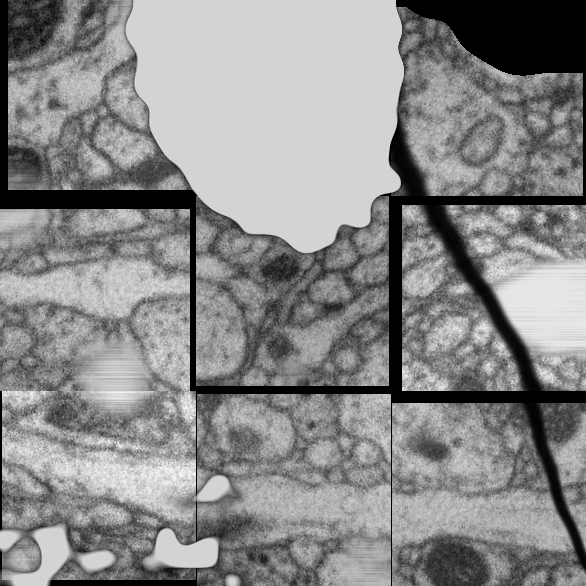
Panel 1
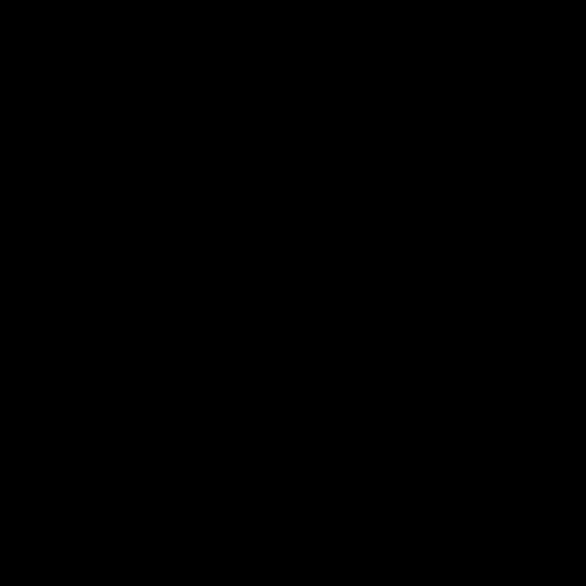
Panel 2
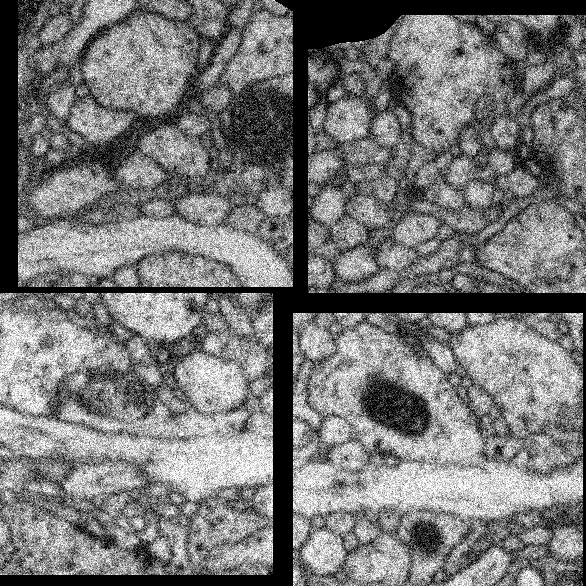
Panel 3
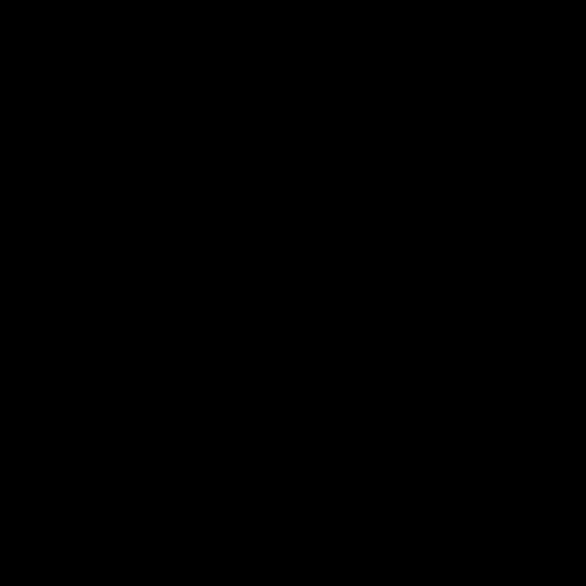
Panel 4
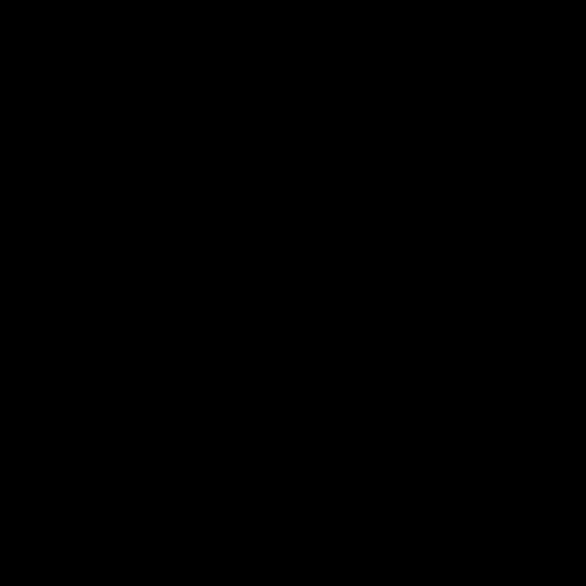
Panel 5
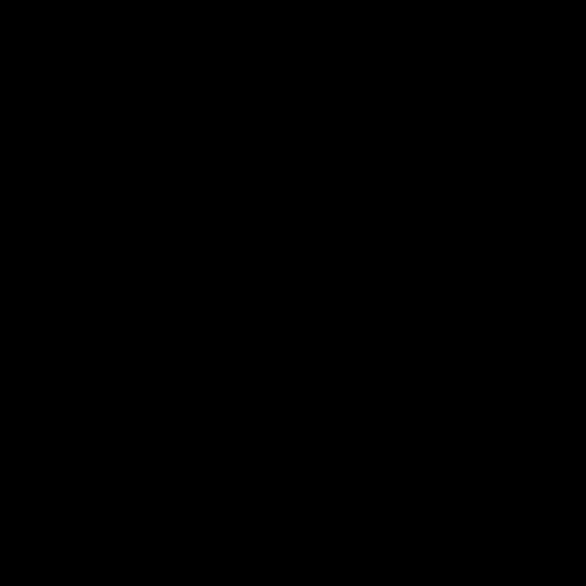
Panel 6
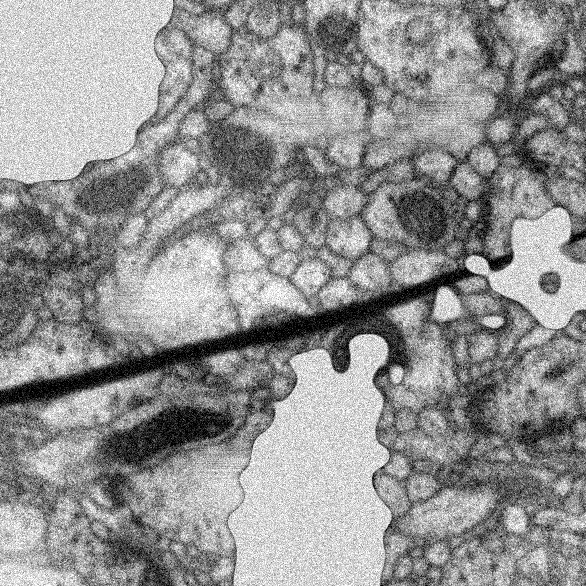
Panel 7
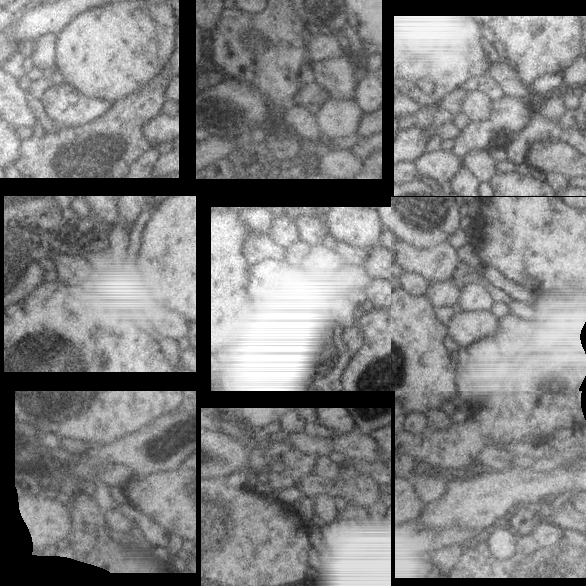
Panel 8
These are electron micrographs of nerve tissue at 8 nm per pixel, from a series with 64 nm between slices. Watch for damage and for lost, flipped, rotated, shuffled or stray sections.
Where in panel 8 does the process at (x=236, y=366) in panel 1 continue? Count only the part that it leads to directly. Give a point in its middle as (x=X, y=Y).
(x=187, y=258)

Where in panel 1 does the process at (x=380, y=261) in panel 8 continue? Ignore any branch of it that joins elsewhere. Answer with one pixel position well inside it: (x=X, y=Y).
(x=374, y=270)

